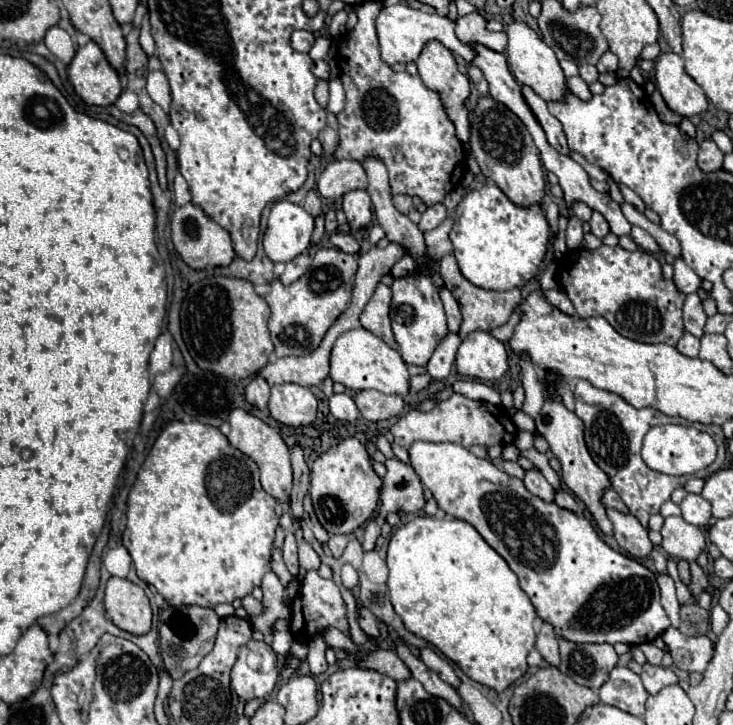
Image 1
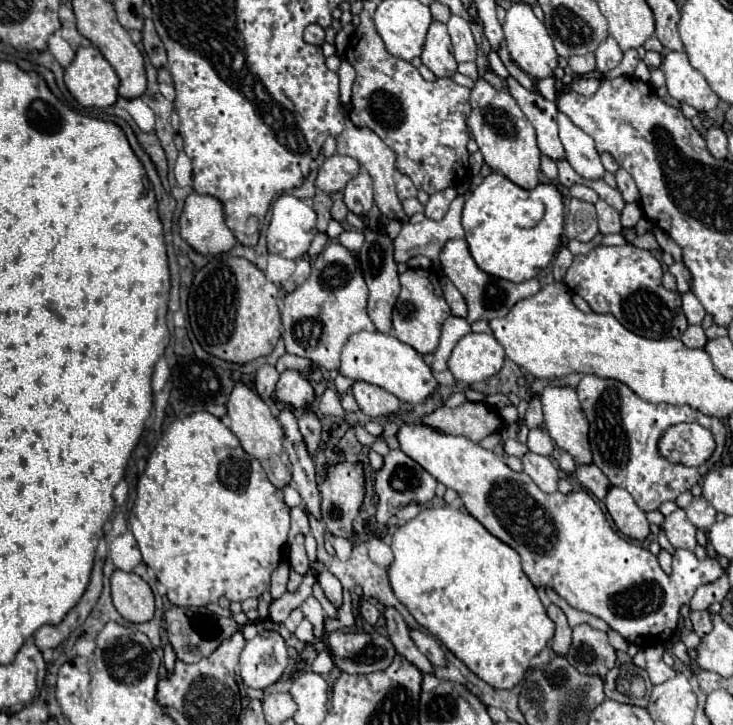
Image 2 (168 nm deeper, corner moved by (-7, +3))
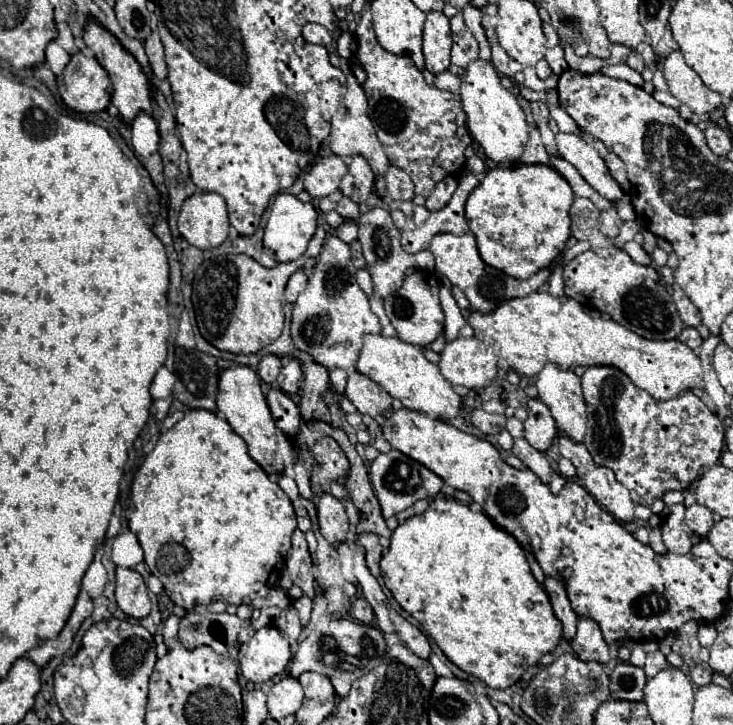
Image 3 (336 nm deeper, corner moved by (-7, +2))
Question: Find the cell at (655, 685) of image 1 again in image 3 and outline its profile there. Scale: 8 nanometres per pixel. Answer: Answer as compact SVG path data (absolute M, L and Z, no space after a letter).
M655 651L655 653L649 653L647 655L647 661L645 661L645 675L651 679L653 675L657 675L659 671L663 671L663 669L667 669L669 665L667 665L667 659L663 657L663 653L661 651Z

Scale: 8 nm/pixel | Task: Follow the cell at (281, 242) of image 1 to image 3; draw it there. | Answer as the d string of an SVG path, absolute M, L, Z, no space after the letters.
M279 193L273 201L273 207L265 225L263 247L273 257L275 263L293 261L307 251L307 245L313 239L315 229L317 229L317 209L311 203L305 203L291 193Z

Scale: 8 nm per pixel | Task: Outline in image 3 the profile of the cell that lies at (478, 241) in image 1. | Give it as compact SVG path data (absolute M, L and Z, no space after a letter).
M517 165L517 167L495 167L485 179L471 191L467 199L467 225L477 237L477 249L483 261L515 279L529 279L537 271L553 265L571 237L569 207L573 193L567 181L551 165Z

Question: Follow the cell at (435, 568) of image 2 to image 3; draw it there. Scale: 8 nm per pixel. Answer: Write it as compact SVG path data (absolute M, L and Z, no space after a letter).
M438 496L431 500L429 509L423 513L423 515L415 515L407 521L403 521L395 531L393 531L393 537L391 537L391 547L387 551L387 555L381 559L381 575L383 575L383 581L387 585L387 589L393 593L395 601L405 609L409 615L413 615L417 621L423 626L426 634L430 636L441 650L446 655L449 661L453 661L455 665L459 665L463 671L467 671L469 675L475 675L479 677L481 681L485 681L491 689L507 689L511 687L525 671L527 665L533 665L537 663L545 653L553 651L555 645L559 643L559 637L561 637L561 625L559 625L559 619L553 615L551 611L551 604L549 603L549 597L545 595L543 587L535 581L535 577L531 575L531 569L529 569L529 561L527 561L527 555L525 555L525 549L519 545L519 541L515 537L511 537L507 531L499 529L482 509L476 507L471 508L467 504L459 503L451 497Z

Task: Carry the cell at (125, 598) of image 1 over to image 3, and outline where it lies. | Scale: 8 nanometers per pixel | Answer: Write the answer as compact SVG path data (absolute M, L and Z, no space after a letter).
M117 567L115 597L119 609L135 619L143 619L151 613L151 599L149 599L147 585L137 571Z

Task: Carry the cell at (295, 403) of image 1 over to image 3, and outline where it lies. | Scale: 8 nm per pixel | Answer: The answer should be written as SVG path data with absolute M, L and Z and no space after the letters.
M289 361L277 377L277 387L281 391L293 395L299 391L299 385L301 385L301 365L297 361Z

